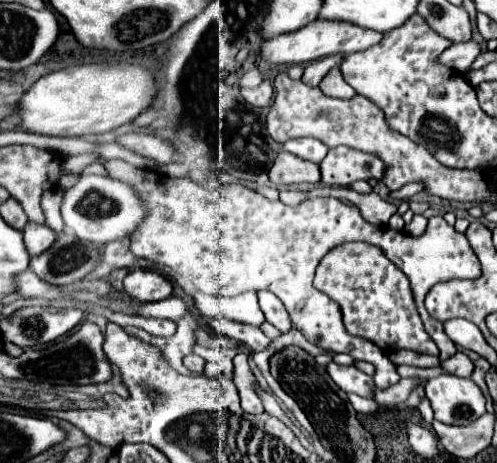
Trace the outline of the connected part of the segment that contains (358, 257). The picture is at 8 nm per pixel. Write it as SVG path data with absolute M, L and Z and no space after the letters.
M364 242L343 243L333 247L321 259L313 285L339 305L345 329L351 335L373 341L385 351L411 349L427 355L439 355L435 341L425 331L417 313L407 275L397 269L379 247Z

